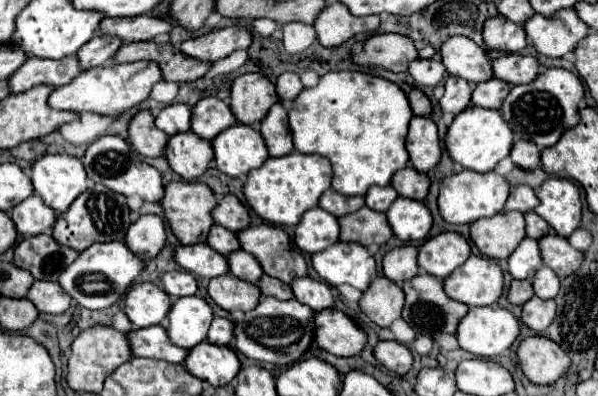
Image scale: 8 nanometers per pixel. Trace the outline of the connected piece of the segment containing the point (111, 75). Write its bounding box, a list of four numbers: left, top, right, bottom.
[47,61,161,117]

